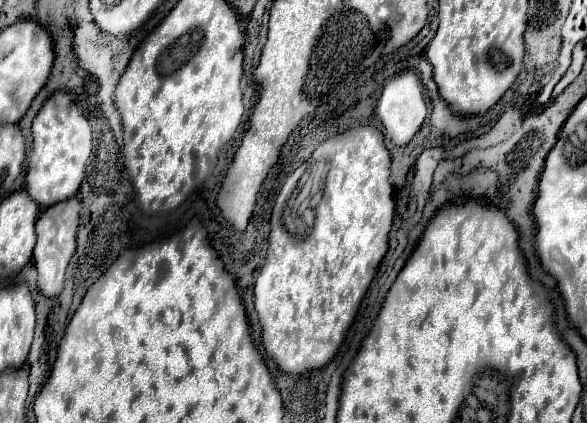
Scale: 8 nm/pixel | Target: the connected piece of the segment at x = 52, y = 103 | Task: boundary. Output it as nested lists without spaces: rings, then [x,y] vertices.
[[[55,92],[51,98],[47,98],[33,120],[31,132],[33,150],[27,166],[27,192],[43,208],[73,198],[79,192],[85,176],[85,164],[91,156],[93,140],[91,124],[75,106],[73,96],[69,92]]]

